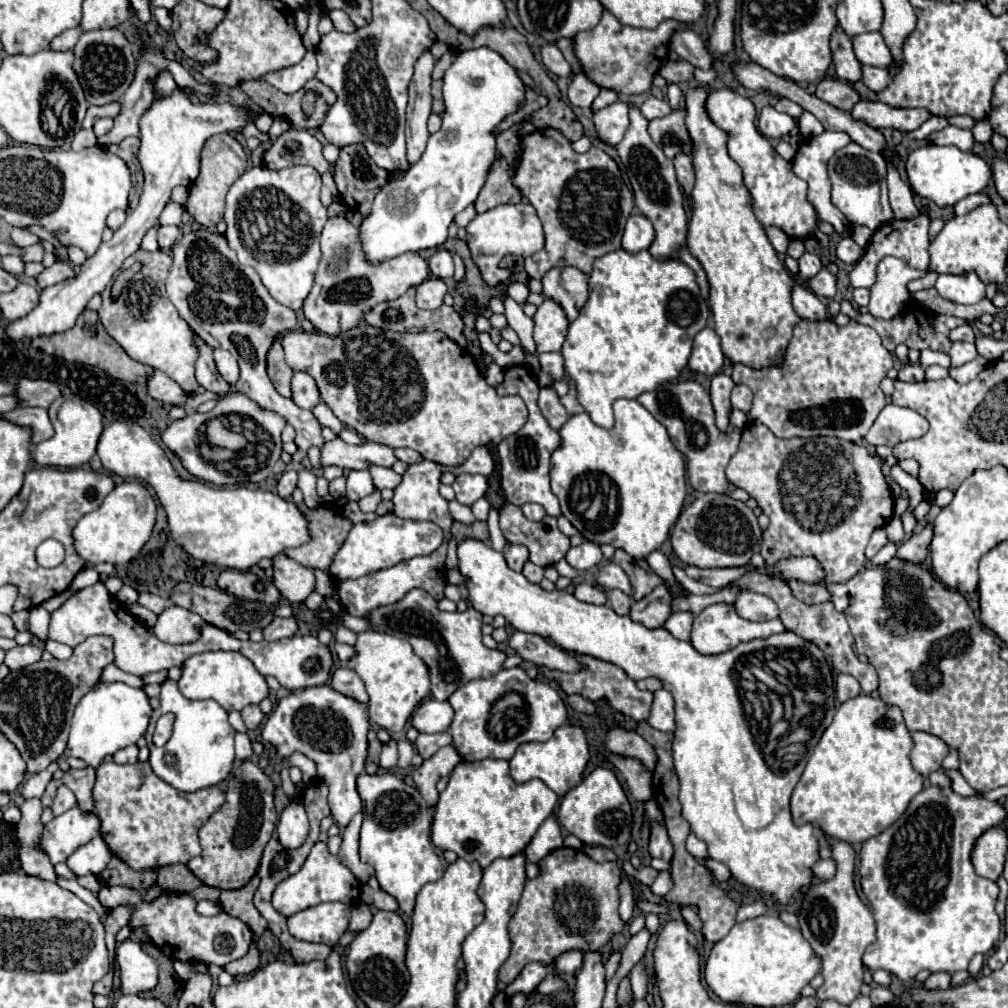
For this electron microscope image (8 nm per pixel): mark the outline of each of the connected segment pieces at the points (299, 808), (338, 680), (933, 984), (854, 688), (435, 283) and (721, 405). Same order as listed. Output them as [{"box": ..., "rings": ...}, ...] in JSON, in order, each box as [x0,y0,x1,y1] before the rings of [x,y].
[{"box":[278,802,308,848],"rings":[[[290,802],[290,806],[284,808],[280,814],[278,826],[278,840],[284,848],[300,848],[308,836],[308,818],[304,812],[304,806],[300,802]]]},{"box":[330,668,368,704],"rings":[[[336,668],[332,672],[330,682],[332,682],[332,688],[338,690],[340,694],[350,696],[350,698],[354,698],[354,700],[358,700],[362,704],[368,702],[368,694],[366,694],[364,684],[362,684],[362,680],[360,680],[360,676],[356,672],[352,672],[348,668]]]},{"box":[922,972,952,990],"rings":[[[934,972],[934,974],[930,974],[930,978],[922,984],[924,988],[938,988],[938,990],[946,990],[946,988],[950,988],[950,980],[952,980],[952,974],[948,974],[948,972]]]},{"box":[836,674,860,702],"rings":[[[840,674],[836,678],[836,696],[840,702],[846,702],[848,698],[856,698],[856,694],[860,694],[860,684],[854,676],[848,674]]]},{"box":[416,276,448,310],"rings":[[[432,276],[432,278],[424,280],[420,286],[416,286],[416,306],[426,308],[426,310],[440,308],[446,292],[448,292],[448,288],[446,288],[444,280]]]},{"box":[710,372,734,432],"rings":[[[718,372],[712,378],[712,386],[710,386],[710,396],[712,396],[712,406],[716,412],[716,426],[720,432],[726,432],[728,424],[730,424],[730,390],[734,388],[734,382],[730,376]]]}]

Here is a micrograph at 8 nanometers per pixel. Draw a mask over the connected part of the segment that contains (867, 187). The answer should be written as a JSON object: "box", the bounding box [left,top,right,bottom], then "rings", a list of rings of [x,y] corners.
{"box":[828,142,894,230],"rings":[[[850,142],[830,158],[828,174],[832,182],[832,202],[852,224],[862,224],[870,230],[876,230],[884,222],[894,219],[888,197],[886,162],[880,154],[864,150],[856,142]]]}

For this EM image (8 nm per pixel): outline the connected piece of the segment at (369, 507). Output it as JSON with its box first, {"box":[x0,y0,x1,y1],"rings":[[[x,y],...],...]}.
{"box":[358,490,382,512],"rings":[[[376,490],[372,496],[366,496],[366,498],[362,498],[360,502],[358,502],[358,506],[360,506],[360,510],[362,512],[376,512],[376,506],[378,506],[378,502],[380,502],[382,498],[380,498],[380,492]]]}

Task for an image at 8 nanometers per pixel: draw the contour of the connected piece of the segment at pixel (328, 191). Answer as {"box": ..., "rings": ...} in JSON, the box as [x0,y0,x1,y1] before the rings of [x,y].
{"box":[264,128,340,206],"rings":[[[290,128],[282,136],[278,136],[276,142],[270,146],[270,150],[264,154],[264,164],[270,170],[282,170],[292,164],[312,166],[322,176],[322,192],[320,192],[322,204],[328,206],[330,202],[340,200],[338,188],[330,174],[330,164],[322,156],[322,144],[308,130]]]}

